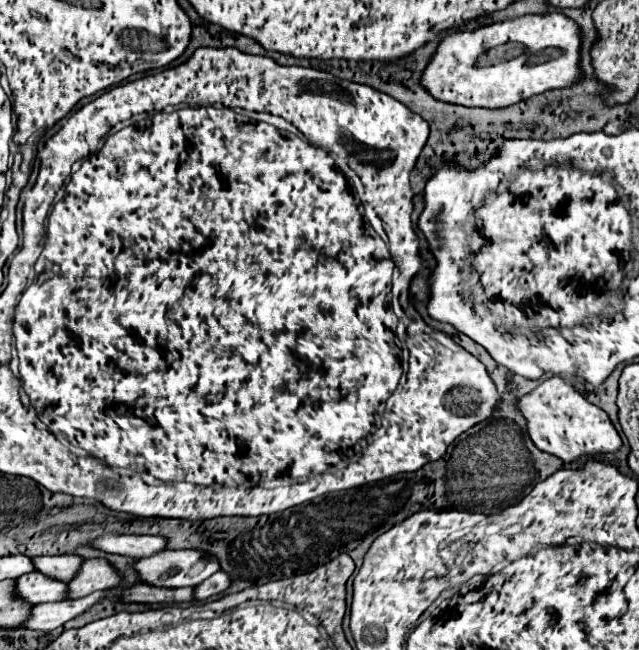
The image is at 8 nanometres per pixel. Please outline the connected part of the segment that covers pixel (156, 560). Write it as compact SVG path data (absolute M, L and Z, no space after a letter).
M163 550L157 552L155 556L137 560L135 570L141 574L141 582L177 588L177 586L197 586L201 584L201 580L221 570L221 566L217 564L215 556L203 556L203 552Z

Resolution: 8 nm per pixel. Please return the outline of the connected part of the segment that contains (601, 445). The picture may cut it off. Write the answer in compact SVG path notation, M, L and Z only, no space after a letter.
M559 376L545 380L531 394L521 396L519 408L527 418L529 436L535 446L561 458L563 462L575 462L579 458L597 456L603 452L617 452L623 446L607 412L591 404L583 394L579 394L573 386L565 384Z

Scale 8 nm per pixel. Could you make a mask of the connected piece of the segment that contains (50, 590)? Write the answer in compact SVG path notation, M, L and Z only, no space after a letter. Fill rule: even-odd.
M31 572L17 578L17 592L31 604L57 602L69 596L69 584L61 580L49 580L49 576L41 576L39 572Z

